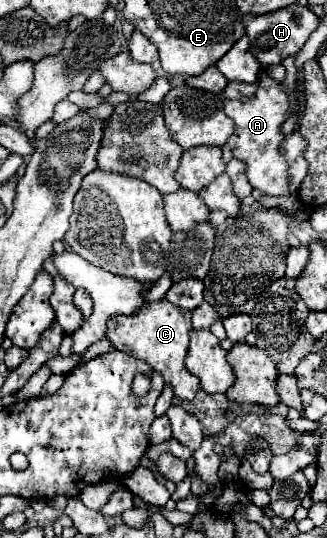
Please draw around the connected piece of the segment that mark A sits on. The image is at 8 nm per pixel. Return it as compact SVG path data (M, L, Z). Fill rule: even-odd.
M260 72L258 78L258 94L254 98L240 98L240 100L224 100L224 112L234 120L236 130L228 138L234 158L246 162L246 174L254 188L266 192L268 196L286 196L288 192L288 178L286 178L286 160L280 154L280 142L284 140L282 124L288 118L288 94L284 86L272 80L266 72Z

